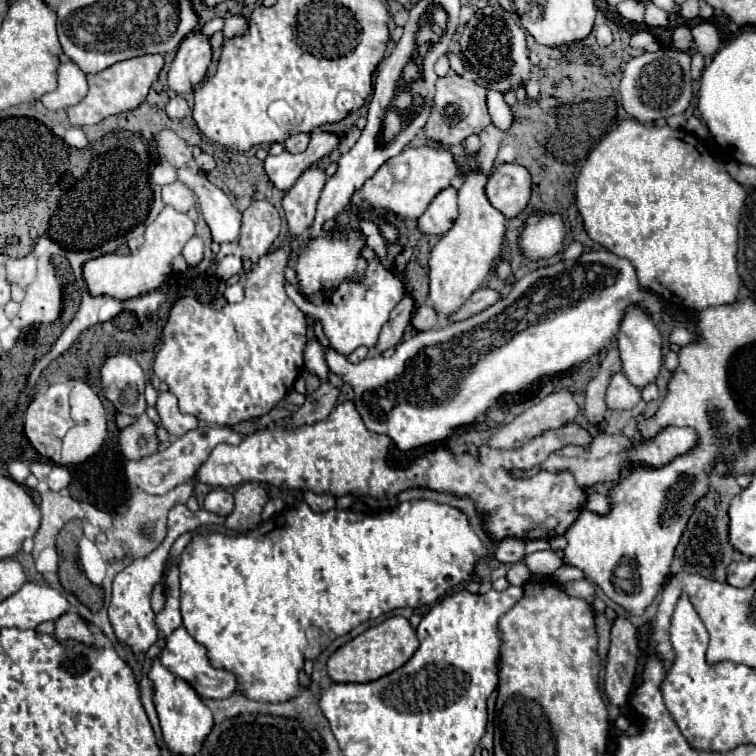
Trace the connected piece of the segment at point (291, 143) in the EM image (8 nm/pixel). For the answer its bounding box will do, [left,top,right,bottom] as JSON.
[283,134,309,154]

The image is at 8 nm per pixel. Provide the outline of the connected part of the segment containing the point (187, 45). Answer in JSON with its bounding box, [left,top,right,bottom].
[169,30,211,94]

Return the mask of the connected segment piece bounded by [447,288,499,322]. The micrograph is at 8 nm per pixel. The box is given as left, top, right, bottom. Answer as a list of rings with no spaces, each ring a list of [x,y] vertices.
[[[479,288],[477,292],[471,294],[469,300],[465,300],[465,304],[457,312],[453,312],[451,316],[447,316],[447,322],[457,322],[457,320],[471,318],[471,316],[479,314],[481,310],[485,310],[487,306],[495,304],[497,300],[499,300],[499,292],[489,290],[489,288]]]

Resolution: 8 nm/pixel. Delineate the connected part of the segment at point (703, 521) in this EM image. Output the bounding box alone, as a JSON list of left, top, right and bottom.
[671,476,745,582]

